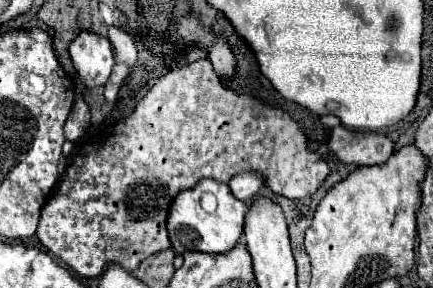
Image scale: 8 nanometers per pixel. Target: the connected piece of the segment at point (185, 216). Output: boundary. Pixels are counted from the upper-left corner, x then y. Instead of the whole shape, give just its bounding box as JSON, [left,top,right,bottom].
[167,181,249,253]

